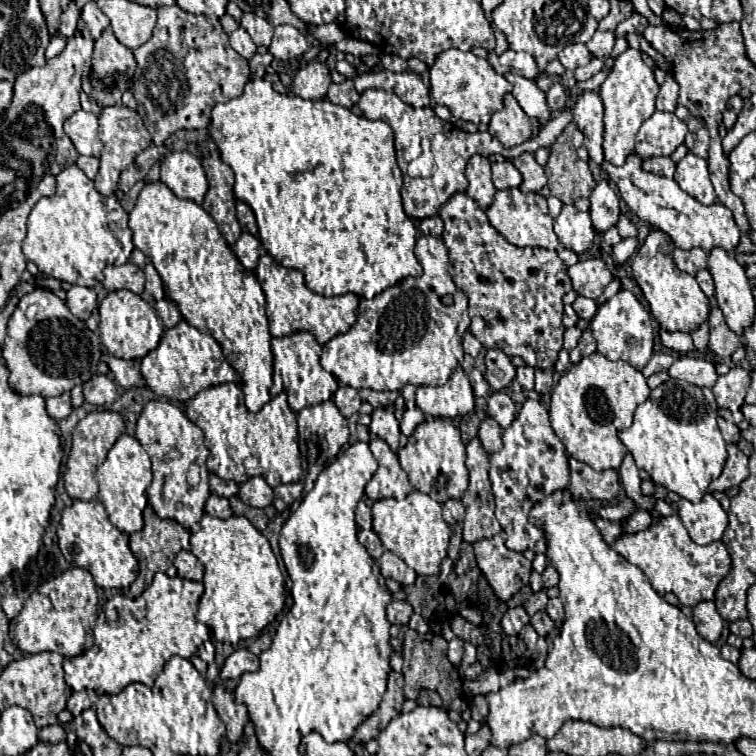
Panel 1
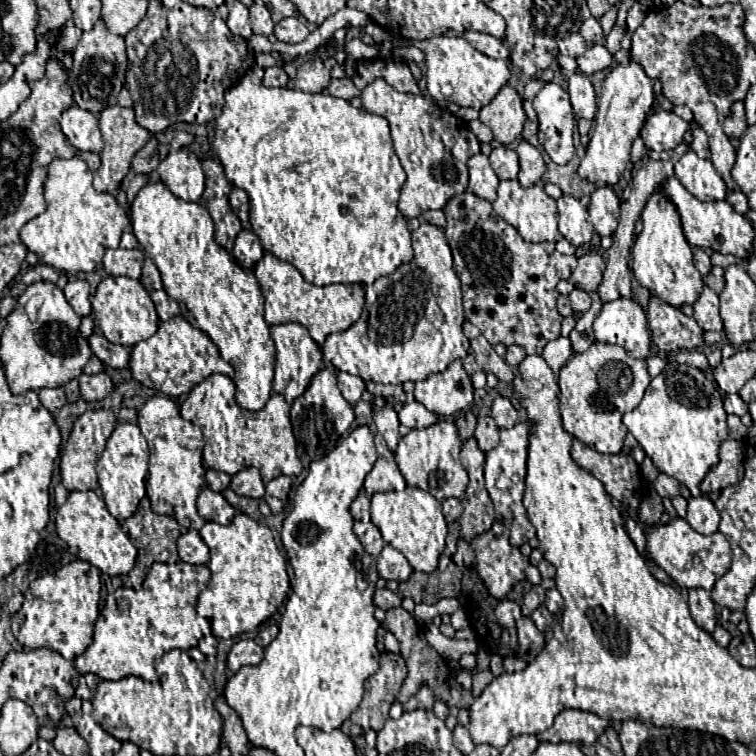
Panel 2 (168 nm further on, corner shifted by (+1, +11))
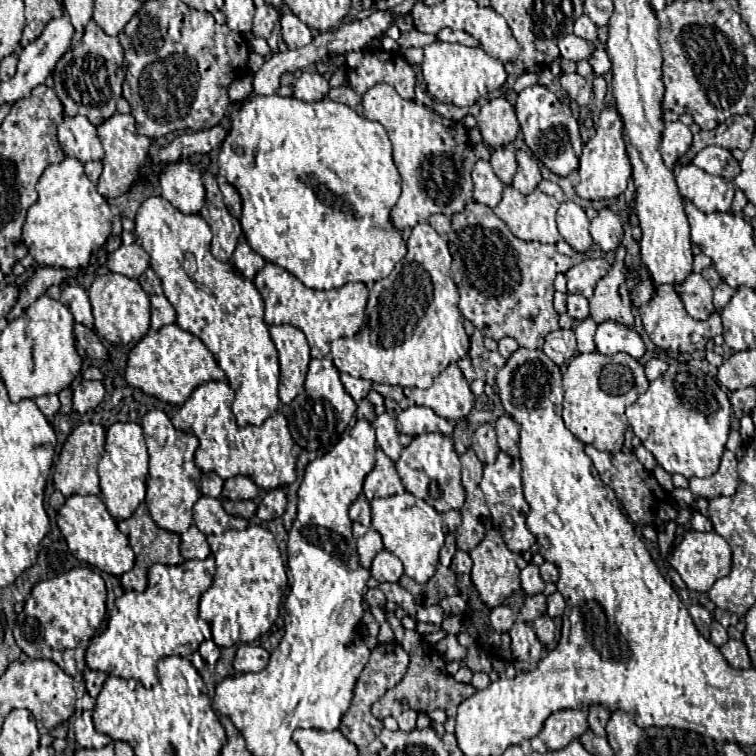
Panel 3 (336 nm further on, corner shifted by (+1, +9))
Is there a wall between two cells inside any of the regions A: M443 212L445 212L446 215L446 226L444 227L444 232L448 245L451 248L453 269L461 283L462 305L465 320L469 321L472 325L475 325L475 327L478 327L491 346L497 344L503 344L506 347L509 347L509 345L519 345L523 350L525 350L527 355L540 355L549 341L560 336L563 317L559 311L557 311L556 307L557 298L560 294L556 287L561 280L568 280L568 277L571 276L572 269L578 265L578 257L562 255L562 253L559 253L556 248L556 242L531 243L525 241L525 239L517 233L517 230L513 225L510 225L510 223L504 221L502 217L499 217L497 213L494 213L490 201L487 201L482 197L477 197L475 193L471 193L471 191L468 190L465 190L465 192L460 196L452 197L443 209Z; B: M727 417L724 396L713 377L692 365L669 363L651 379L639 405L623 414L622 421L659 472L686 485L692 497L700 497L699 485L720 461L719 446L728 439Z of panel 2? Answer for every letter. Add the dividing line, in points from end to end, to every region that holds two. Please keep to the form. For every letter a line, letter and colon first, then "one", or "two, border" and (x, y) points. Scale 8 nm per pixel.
A: one
B: one

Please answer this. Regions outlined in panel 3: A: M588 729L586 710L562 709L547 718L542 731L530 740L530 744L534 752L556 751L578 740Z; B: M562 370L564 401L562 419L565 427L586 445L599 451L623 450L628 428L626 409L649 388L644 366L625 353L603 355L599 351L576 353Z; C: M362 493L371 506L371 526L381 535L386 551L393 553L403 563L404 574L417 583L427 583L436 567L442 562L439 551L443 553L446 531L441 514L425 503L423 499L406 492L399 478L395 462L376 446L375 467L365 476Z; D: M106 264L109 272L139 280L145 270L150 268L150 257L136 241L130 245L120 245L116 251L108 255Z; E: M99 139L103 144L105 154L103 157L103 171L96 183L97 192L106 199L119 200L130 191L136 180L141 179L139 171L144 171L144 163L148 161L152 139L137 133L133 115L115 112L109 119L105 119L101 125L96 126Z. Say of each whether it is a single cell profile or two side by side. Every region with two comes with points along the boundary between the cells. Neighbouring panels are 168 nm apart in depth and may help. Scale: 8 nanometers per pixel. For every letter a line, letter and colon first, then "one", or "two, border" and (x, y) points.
A: one
B: one
C: two, border (406, 492), (391, 496), (375, 497), (370, 502)
D: one
E: one

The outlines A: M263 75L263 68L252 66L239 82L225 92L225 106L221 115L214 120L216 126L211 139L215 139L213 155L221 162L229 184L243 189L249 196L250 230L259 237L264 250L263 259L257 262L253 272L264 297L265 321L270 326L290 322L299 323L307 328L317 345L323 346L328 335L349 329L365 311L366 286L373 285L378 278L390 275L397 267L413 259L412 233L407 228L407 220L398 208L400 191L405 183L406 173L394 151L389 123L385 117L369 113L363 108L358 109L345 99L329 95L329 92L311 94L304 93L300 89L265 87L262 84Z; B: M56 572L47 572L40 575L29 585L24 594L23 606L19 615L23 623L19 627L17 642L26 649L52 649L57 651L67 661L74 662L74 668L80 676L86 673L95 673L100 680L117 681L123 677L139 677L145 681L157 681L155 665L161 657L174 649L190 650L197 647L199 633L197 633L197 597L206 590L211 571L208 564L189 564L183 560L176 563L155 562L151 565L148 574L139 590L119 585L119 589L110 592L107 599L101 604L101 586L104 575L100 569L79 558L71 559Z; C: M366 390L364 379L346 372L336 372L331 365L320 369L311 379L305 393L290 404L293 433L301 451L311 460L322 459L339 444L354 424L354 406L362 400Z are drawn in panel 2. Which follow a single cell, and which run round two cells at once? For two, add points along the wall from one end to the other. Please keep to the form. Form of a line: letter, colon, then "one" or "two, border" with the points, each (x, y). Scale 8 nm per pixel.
A: two, border (264, 252), (268, 251), (286, 260), (312, 284), (324, 286), (358, 282), (364, 287)
B: two, border (102, 604), (94, 621), (92, 640), (74, 662)
C: two, border (337, 373), (336, 381), (340, 393), (354, 405)

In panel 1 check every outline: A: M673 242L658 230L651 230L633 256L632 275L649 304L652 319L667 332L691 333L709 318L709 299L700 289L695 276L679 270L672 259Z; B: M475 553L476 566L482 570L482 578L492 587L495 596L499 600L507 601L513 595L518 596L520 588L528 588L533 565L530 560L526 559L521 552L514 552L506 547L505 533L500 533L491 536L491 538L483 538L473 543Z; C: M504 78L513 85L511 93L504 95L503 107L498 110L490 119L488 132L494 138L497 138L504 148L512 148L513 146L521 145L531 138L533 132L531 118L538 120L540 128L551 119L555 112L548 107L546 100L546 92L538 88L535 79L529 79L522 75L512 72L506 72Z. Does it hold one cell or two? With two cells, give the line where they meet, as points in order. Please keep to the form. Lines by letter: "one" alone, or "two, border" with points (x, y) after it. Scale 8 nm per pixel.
A: one
B: one
C: two, border (511, 92), (519, 106), (531, 117)

